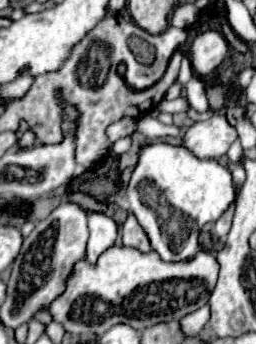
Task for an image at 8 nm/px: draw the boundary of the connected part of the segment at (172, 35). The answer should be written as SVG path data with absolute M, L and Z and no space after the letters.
M137 27L137 29L129 29L129 37L131 35L137 35L155 47L155 53L159 59L159 69L167 69L167 63L169 63L169 57L173 55L173 51L179 49L179 45L187 41L187 31L175 29L175 27L169 27L167 31L163 31L159 35L151 35L151 33L143 31L141 27Z

